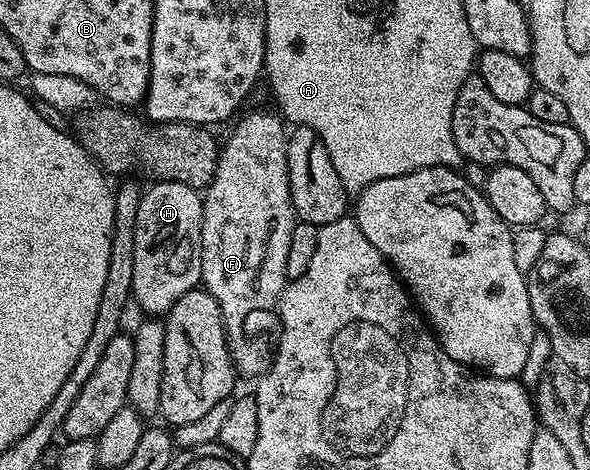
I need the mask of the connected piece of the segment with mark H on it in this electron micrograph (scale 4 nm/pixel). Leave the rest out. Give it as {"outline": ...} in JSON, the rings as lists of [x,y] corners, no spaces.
{"outline":[[[159,180],[151,183],[151,188],[147,187],[142,194],[142,201],[136,210],[136,226],[134,227],[134,237],[136,238],[136,258],[132,258],[132,300],[136,305],[143,308],[143,313],[151,317],[158,318],[170,311],[170,307],[184,294],[188,294],[194,288],[199,287],[202,282],[202,202],[203,197],[199,189],[189,188],[184,182],[179,180]]]}

